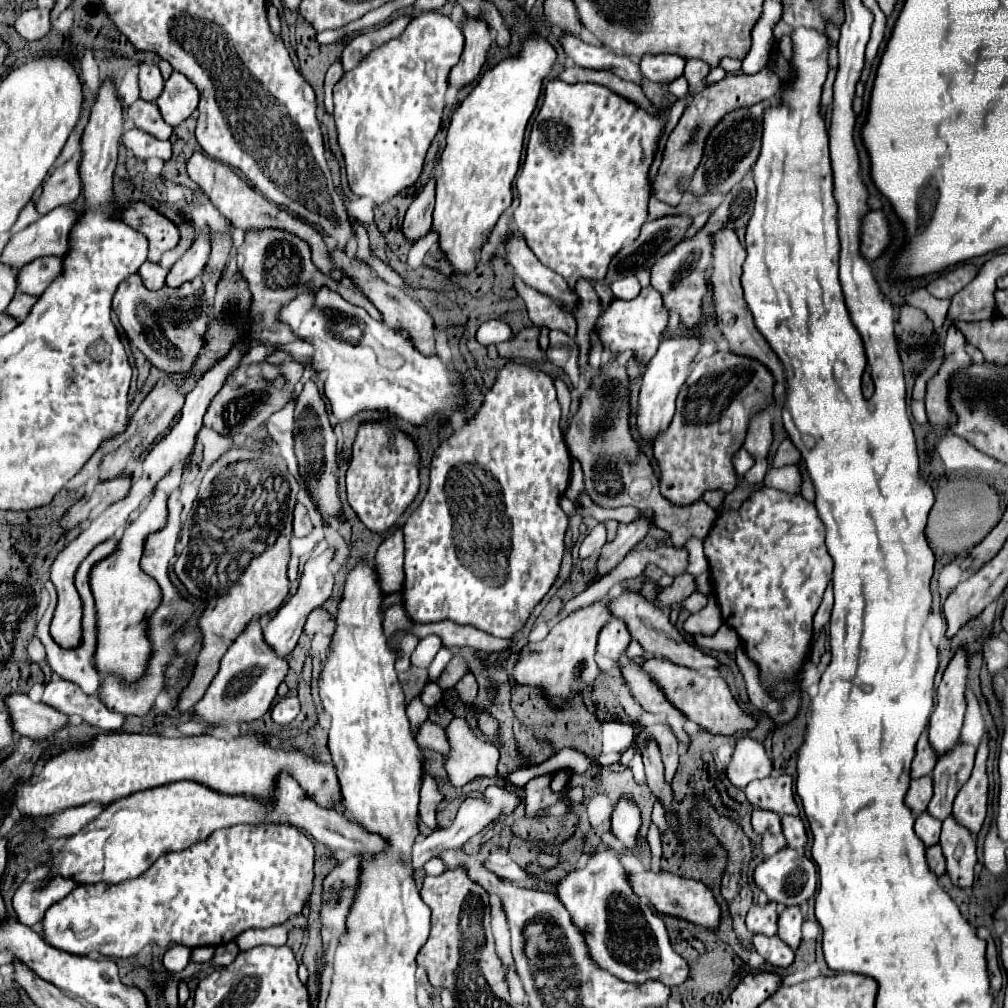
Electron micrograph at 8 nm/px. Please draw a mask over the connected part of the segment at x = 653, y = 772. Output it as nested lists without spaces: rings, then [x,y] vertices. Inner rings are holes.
[[[647,740],[643,748],[643,764],[645,764],[645,774],[647,774],[647,784],[653,790],[657,798],[665,802],[665,808],[671,804],[671,788],[665,786],[663,782],[663,762],[659,754],[659,746],[655,740]]]

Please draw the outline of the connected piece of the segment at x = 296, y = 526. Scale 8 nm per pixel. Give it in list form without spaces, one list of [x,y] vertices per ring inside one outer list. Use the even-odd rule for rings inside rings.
[[[299,502],[295,506],[295,520],[293,520],[293,534],[295,536],[307,536],[313,530],[313,522],[309,516],[309,510]]]

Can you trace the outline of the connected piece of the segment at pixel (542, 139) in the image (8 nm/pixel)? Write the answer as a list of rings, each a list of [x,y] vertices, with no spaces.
[[[551,80],[547,84],[543,106],[533,122],[523,170],[515,182],[521,200],[515,210],[515,226],[539,262],[561,274],[569,288],[575,290],[579,278],[589,282],[603,280],[609,260],[625,244],[637,240],[641,226],[647,222],[647,200],[651,196],[647,174],[665,124],[665,110],[659,116],[651,116],[601,84],[567,84],[563,80]]]

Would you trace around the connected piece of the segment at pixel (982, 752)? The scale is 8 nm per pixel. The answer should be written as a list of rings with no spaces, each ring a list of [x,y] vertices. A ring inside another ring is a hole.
[[[985,736],[977,748],[973,774],[967,780],[967,784],[959,790],[951,812],[955,822],[965,826],[973,834],[973,838],[981,830],[981,824],[987,812],[987,788],[989,788],[987,772],[985,772],[987,756],[989,756],[989,748],[987,748],[987,736]]]

